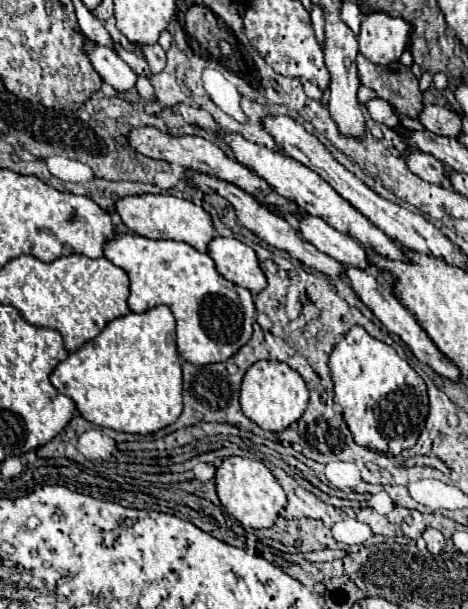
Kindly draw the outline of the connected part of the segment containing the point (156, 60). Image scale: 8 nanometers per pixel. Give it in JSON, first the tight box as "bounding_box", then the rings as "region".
{"bounding_box":[140,43,166,75],"region":[[[154,43],[152,47],[148,47],[148,45],[140,47],[140,51],[144,53],[144,57],[146,57],[148,65],[150,65],[150,71],[154,75],[164,69],[164,65],[166,65],[166,53],[164,53],[164,49],[158,43]]]}

